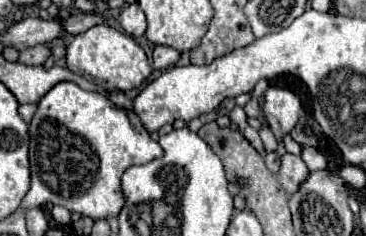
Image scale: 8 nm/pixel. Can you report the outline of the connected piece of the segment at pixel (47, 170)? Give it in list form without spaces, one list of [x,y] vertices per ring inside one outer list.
[[[63,81],[57,83],[49,93],[39,101],[39,109],[29,125],[29,161],[31,161],[31,189],[21,201],[19,209],[27,211],[45,203],[61,205],[69,211],[87,215],[91,219],[117,217],[125,205],[125,195],[121,189],[123,173],[133,165],[145,165],[163,155],[163,149],[151,135],[145,131],[141,121],[129,111],[119,111],[105,95],[91,93],[81,89],[75,83]]]

